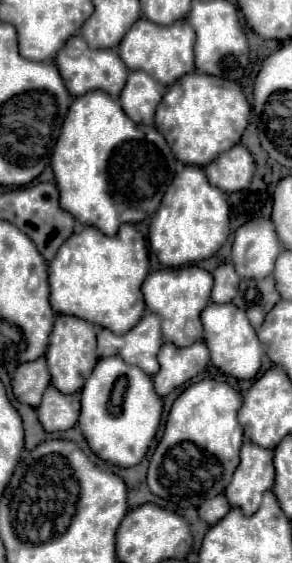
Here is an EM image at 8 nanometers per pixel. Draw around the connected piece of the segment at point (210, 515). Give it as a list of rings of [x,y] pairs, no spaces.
[[[219,494],[219,496],[215,496],[215,498],[205,500],[205,502],[199,506],[199,516],[201,516],[203,522],[207,522],[209,526],[213,526],[213,524],[217,524],[229,510],[231,510],[231,506],[229,506],[227,498],[225,498],[223,494]]]

